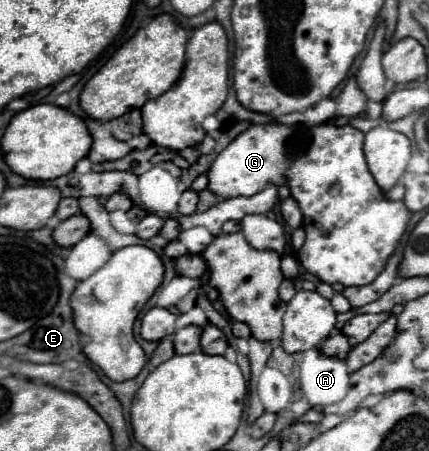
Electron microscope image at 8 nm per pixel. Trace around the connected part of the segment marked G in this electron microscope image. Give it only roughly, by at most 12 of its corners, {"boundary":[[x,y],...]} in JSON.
{"boundary":[[252,124],[212,162],[220,198],[286,184],[300,264],[366,286],[412,212],[346,124]]}

